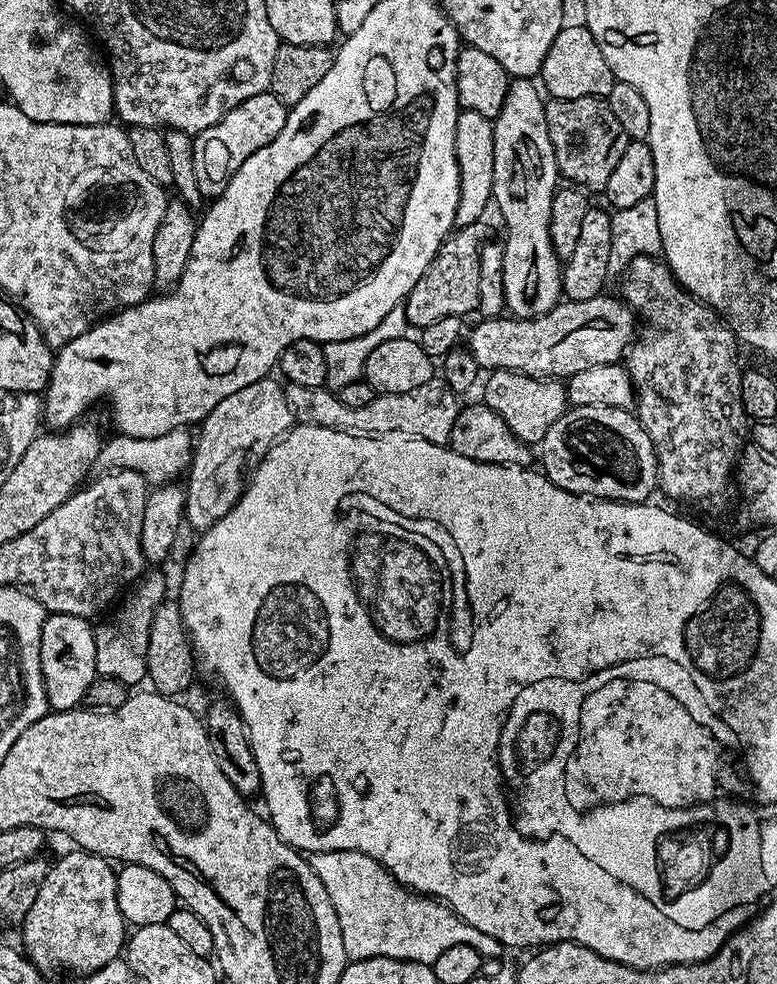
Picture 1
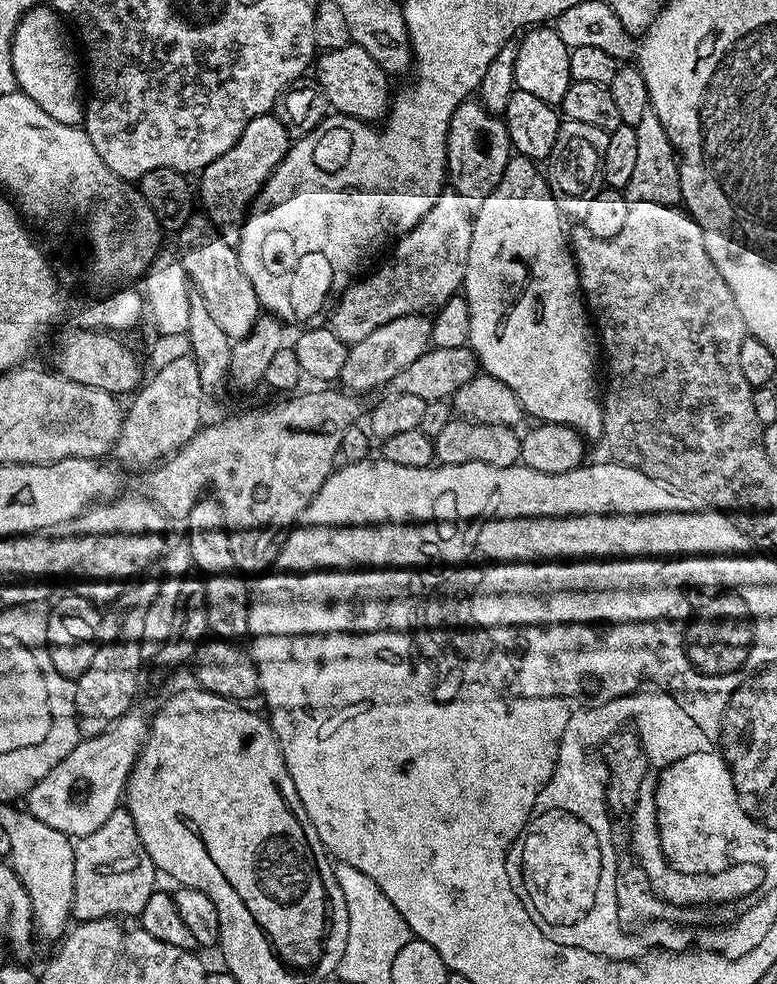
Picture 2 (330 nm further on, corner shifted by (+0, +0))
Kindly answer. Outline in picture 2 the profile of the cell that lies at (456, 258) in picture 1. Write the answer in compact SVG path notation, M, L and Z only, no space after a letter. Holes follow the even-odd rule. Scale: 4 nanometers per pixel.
M415 312L402 318L394 318L386 322L386 326L378 326L371 334L366 334L362 342L351 345L342 366L339 383L353 394L369 394L375 388L383 389L401 370L406 370L410 362L422 358L432 343L432 321L427 315Z

